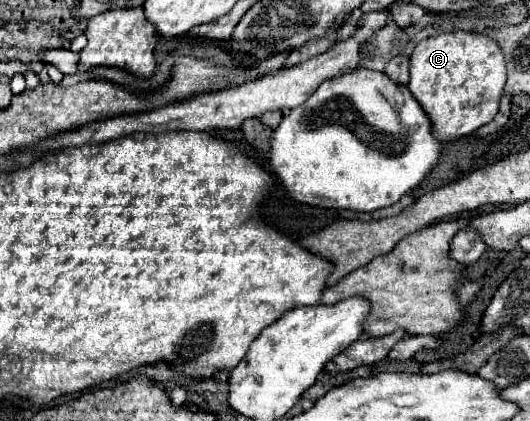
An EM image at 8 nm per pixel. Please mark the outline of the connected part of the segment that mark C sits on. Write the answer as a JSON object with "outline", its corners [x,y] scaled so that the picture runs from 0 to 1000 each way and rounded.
{"outline":[[[855,71],[794,95],[775,128],[772,214],[817,285],[828,333],[858,333],[926,290],[957,190],[953,133],[919,81]]]}

